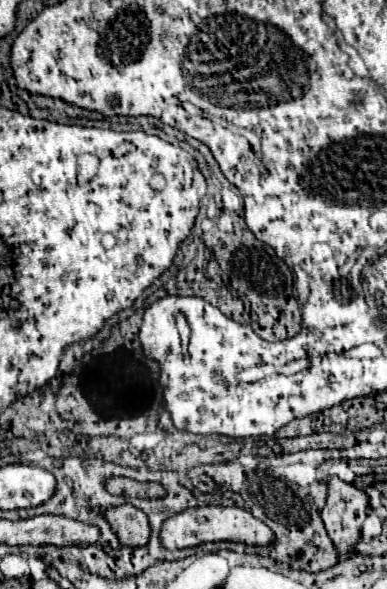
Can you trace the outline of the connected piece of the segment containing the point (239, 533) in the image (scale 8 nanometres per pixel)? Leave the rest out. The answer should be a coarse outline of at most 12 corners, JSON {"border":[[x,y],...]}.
{"border":[[190,508],[164,522],[168,550],[204,542],[270,546],[274,532],[248,510]]}

